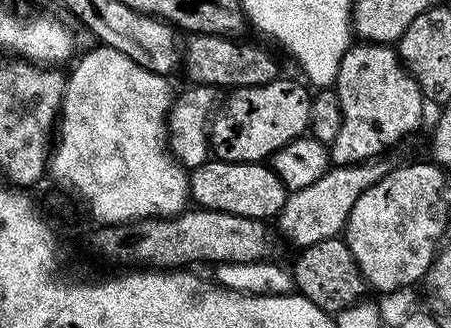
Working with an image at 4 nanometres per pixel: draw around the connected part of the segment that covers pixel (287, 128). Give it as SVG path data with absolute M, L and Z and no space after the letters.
M285 76L262 86L238 86L224 95L208 125L212 153L222 162L260 162L272 159L283 144L308 131L311 90Z

